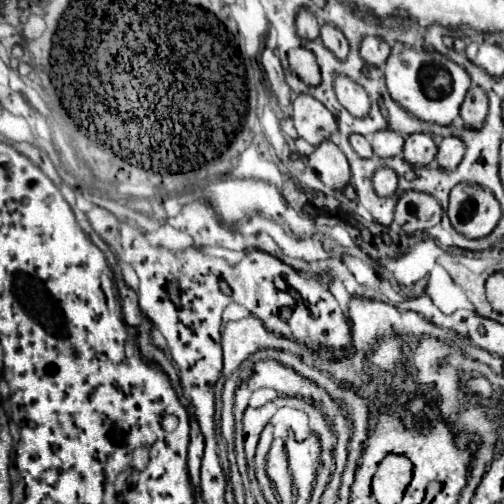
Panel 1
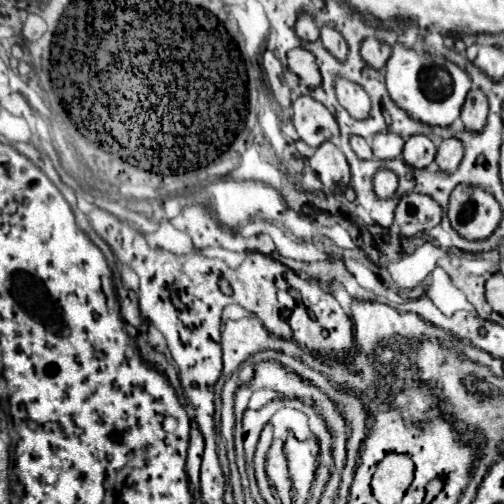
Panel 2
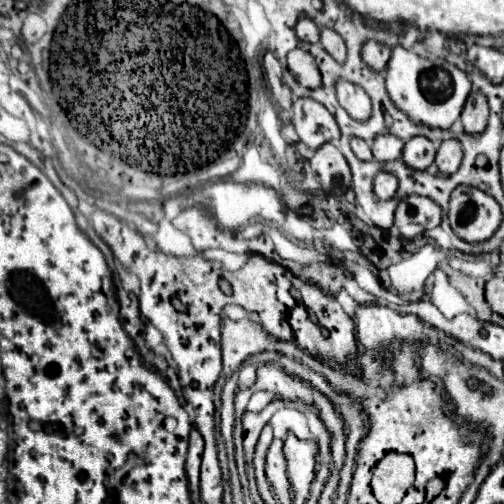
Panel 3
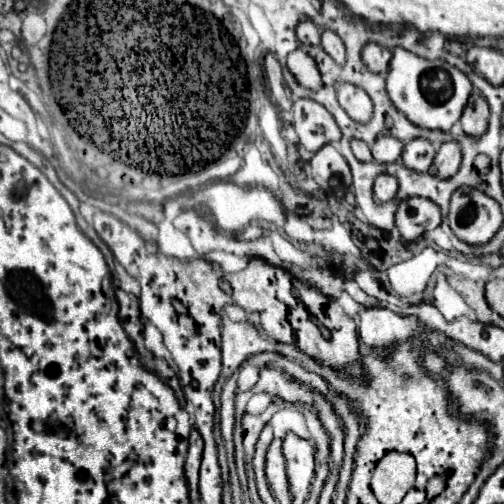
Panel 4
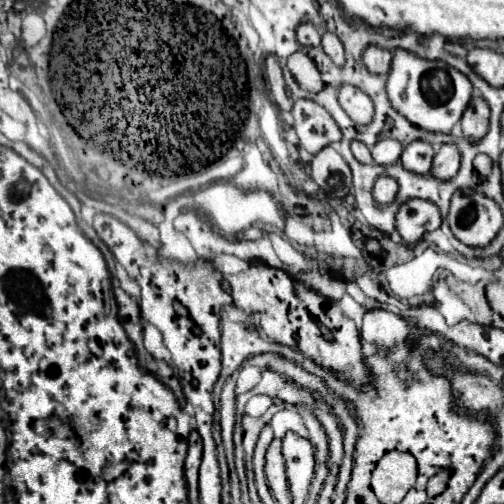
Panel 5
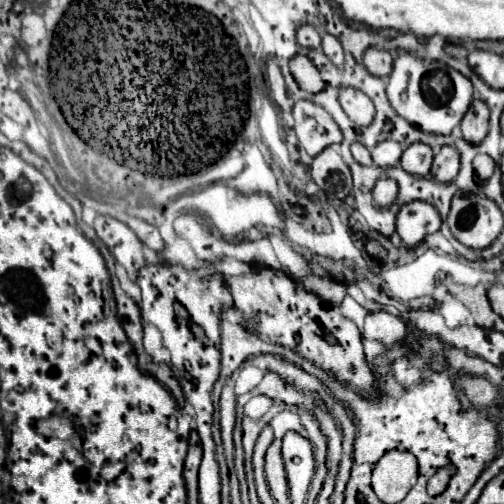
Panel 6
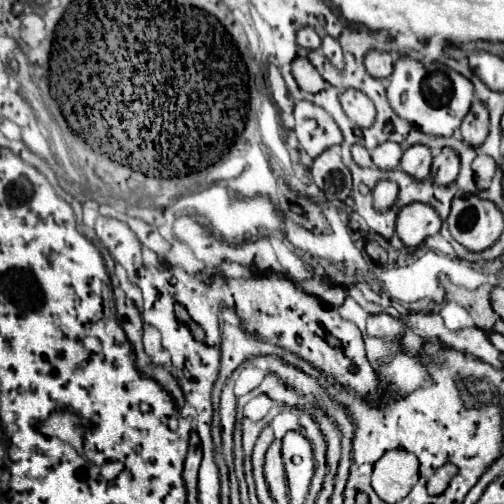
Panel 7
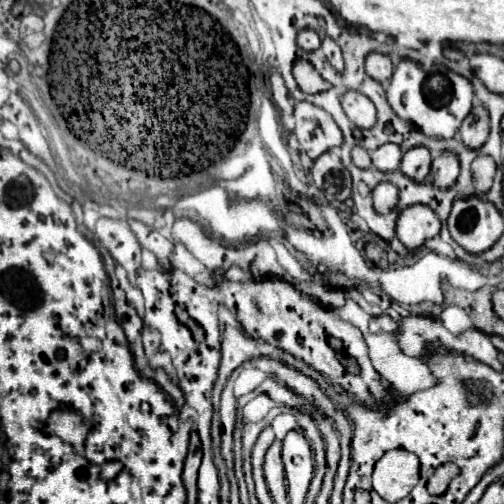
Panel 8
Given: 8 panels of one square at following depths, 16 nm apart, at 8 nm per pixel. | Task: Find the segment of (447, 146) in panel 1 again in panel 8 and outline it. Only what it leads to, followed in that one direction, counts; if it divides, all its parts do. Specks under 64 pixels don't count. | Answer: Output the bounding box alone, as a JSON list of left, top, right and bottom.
[428,152,458,188]

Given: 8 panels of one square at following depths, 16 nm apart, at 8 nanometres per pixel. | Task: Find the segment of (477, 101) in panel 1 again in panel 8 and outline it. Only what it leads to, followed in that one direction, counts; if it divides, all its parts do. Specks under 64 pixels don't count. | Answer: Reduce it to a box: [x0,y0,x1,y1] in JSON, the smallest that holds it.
[460,106,488,150]

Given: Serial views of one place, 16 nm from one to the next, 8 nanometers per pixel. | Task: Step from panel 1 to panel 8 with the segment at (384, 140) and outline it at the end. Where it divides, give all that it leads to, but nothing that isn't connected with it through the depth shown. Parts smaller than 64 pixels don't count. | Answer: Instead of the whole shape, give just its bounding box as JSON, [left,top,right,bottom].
[370,144,402,172]

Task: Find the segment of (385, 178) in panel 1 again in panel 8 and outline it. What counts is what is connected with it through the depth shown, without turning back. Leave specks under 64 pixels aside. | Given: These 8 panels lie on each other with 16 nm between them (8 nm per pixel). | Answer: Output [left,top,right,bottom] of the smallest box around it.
[372,182,398,214]

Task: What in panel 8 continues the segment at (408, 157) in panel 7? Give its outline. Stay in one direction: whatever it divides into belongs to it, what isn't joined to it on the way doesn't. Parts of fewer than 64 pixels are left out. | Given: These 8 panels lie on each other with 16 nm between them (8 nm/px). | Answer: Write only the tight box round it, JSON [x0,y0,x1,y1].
[400,148,430,182]

